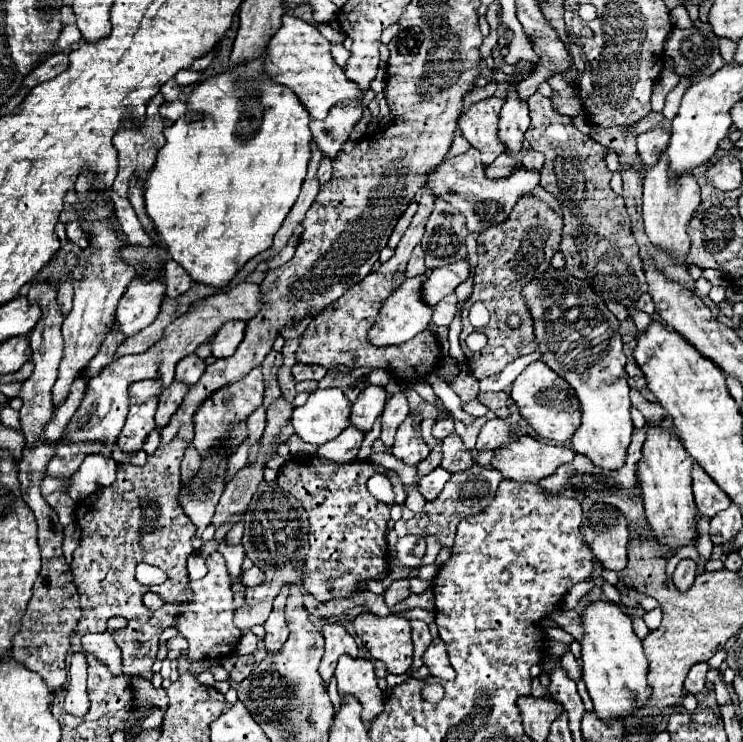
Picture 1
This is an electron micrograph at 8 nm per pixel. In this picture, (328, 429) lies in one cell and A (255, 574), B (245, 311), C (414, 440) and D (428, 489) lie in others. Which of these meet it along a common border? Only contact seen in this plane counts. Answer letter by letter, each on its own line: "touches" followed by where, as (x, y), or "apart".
A: apart
B: apart
C: apart
D: apart

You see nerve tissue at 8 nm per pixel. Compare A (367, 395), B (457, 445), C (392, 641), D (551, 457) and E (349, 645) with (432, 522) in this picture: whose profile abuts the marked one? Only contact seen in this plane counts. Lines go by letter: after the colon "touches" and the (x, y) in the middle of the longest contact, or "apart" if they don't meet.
A: apart
B: touches (464, 469)
C: apart
D: touches (498, 471)
E: apart

